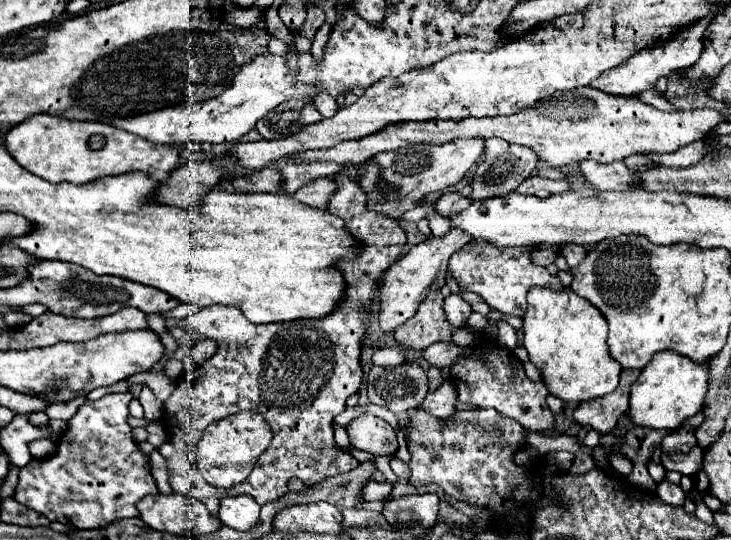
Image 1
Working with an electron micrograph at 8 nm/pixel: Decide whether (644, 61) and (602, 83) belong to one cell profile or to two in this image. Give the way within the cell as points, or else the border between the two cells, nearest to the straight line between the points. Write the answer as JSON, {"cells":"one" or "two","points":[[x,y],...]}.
{"cells":"one","points":[[630,83]]}

